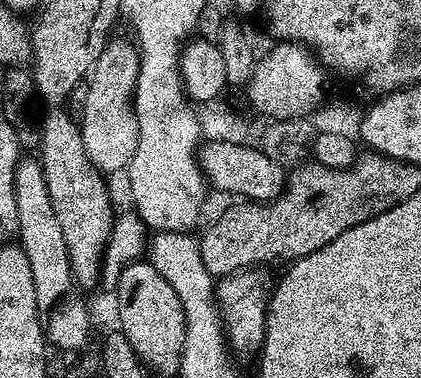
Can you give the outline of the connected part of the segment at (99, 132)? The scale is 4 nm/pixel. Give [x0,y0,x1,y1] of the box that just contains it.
[80,40,141,174]

